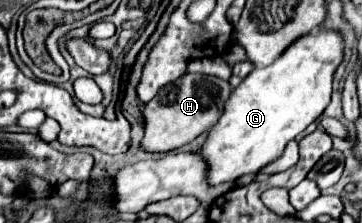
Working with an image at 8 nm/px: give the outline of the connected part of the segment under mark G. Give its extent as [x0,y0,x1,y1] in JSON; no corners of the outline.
[199,30,343,186]

